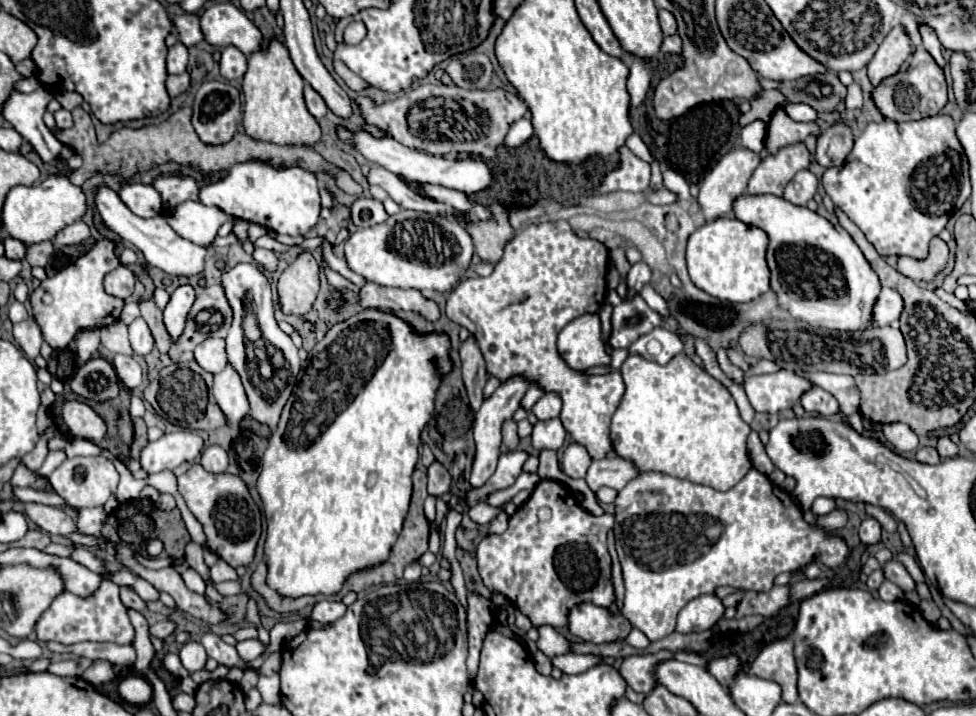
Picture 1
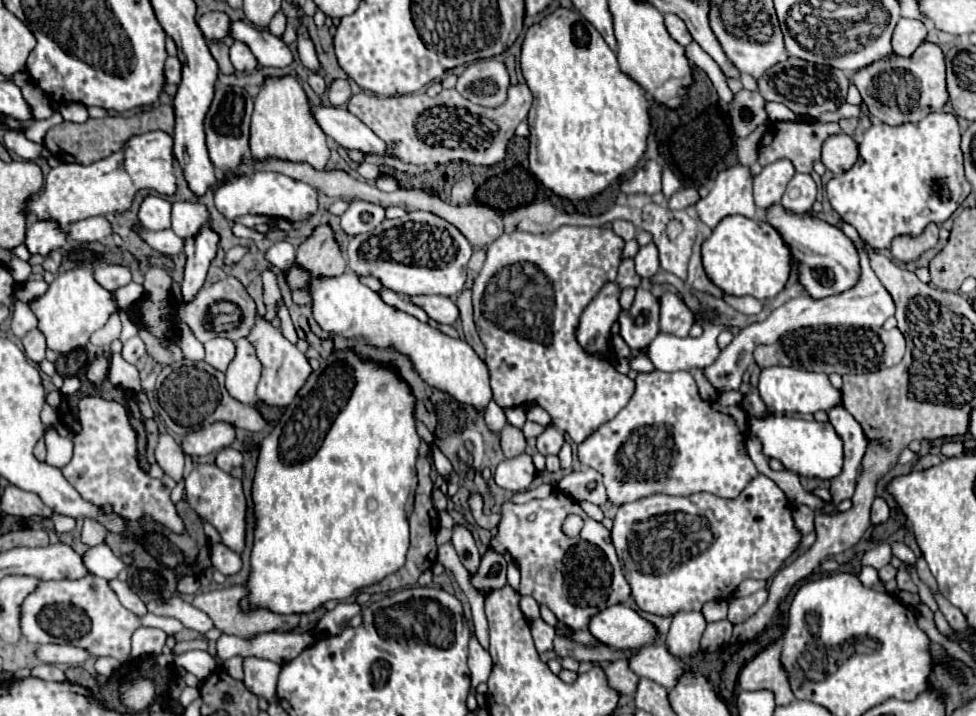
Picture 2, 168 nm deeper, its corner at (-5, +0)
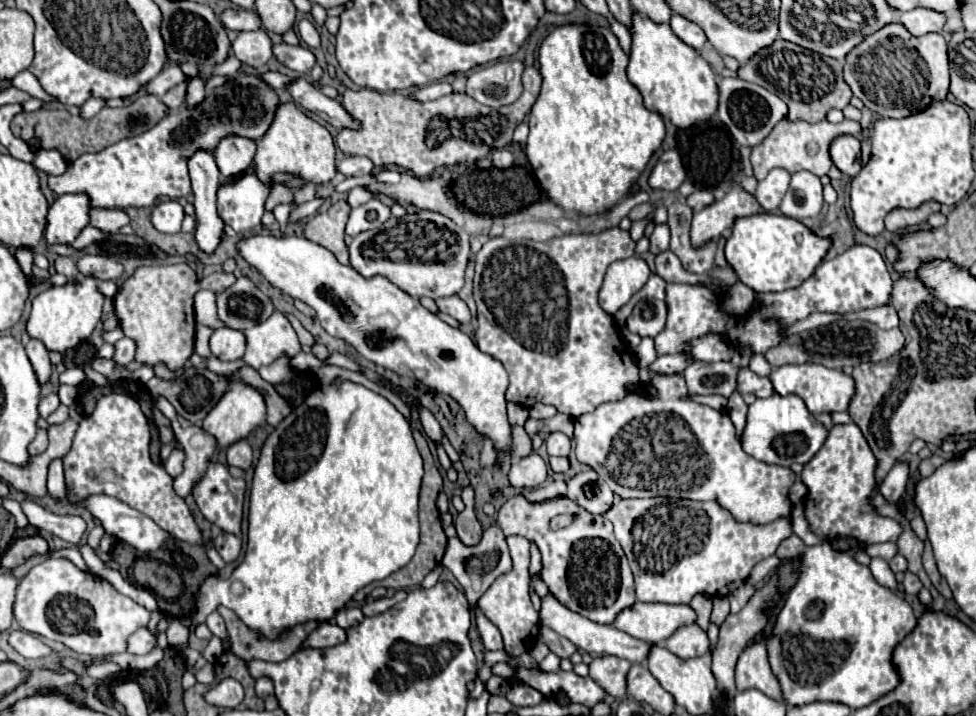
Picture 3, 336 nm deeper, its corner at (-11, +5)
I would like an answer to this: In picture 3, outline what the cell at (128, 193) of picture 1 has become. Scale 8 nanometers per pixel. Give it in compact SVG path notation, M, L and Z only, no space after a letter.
M163 201L153 209L153 227L161 233L179 233L183 223L183 207L177 201Z

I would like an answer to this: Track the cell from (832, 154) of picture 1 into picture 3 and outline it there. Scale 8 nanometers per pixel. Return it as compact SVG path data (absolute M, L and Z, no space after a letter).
M841 135L831 143L831 159L835 167L849 177L861 171L861 143L853 135Z

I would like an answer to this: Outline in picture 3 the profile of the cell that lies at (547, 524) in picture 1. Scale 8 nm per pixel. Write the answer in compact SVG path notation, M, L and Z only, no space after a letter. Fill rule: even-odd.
M523 495L507 499L499 509L497 523L505 535L521 535L535 541L543 555L541 577L547 583L553 597L567 609L599 623L611 625L615 617L635 603L635 583L627 557L613 535L613 525L605 517L593 517L585 513L575 501L567 497L555 497L541 503L531 503ZM567 513L573 515L571 525L553 531L549 519Z

